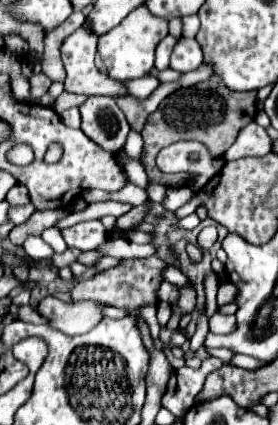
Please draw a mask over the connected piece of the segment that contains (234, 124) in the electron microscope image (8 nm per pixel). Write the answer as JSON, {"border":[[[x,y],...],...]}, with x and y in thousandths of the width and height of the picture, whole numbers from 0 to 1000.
{"border":[[[763,176],[748,191],[727,191],[691,205],[647,205],[619,224],[604,224],[554,266],[525,280],[525,294],[511,304],[518,322],[518,351],[511,351],[511,384],[525,398],[525,412],[540,426],[576,431],[590,440],[662,440],[691,426],[691,412],[676,407],[633,407],[597,412],[568,402],[554,374],[568,355],[612,336],[655,332],[655,327],[712,327],[734,336],[770,374],[799,369],[820,346],[849,332],[856,308],[914,285],[928,252],[921,252],[921,219],[928,214],[835,214],[820,209],[791,176]]]}

